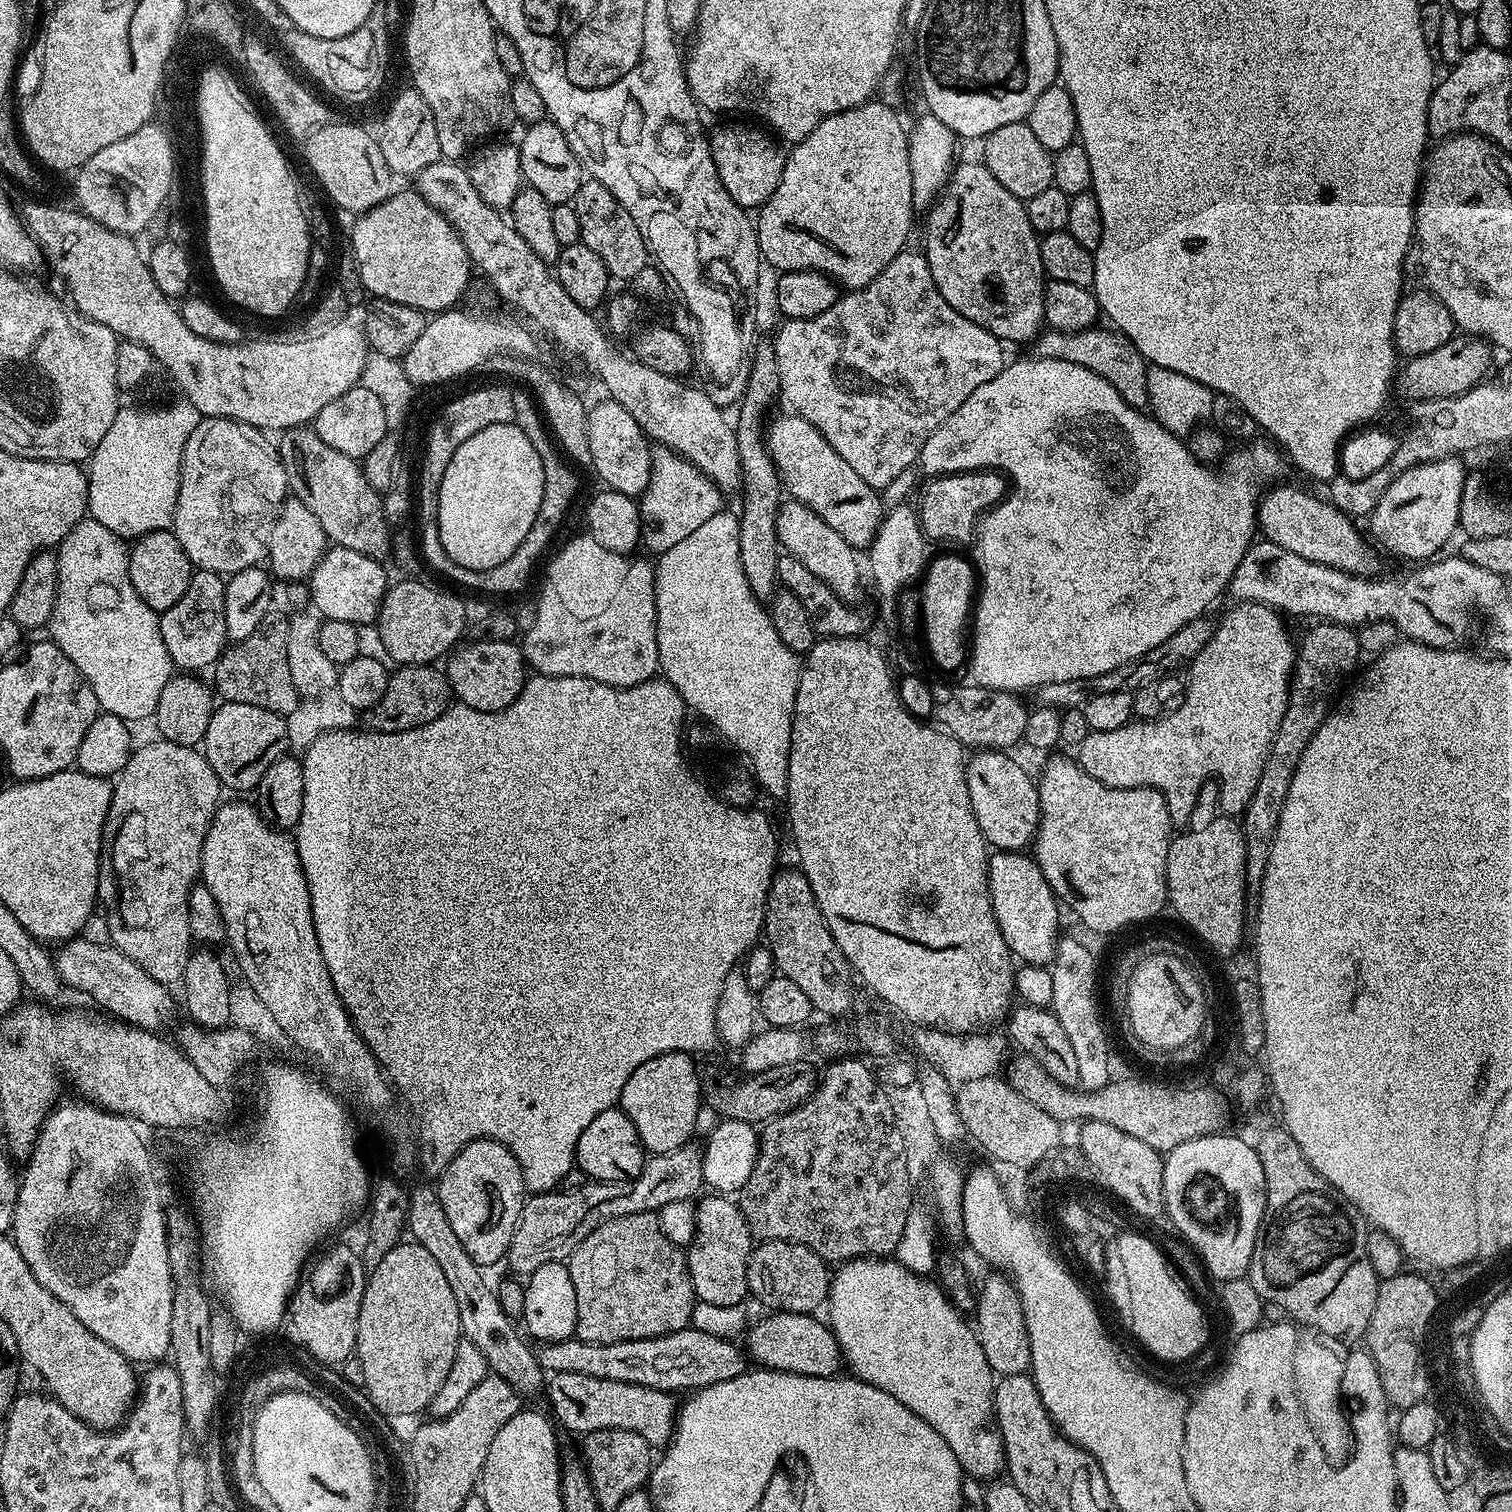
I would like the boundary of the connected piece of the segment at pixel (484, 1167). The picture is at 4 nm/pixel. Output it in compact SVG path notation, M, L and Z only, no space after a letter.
M472 1140L443 1169L438 1187L440 1208L446 1210L450 1230L481 1266L496 1264L508 1255L508 1247L526 1201L524 1175L518 1158L497 1140Z

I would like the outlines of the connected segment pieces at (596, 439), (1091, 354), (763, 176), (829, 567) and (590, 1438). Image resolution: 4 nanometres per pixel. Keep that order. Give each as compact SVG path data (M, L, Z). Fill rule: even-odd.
M603 399L587 409L591 471L596 471L608 483L605 485L611 491L640 498L651 482L653 449L650 447L648 437L638 426L638 422L630 418L629 412L622 410L617 400Z
M1108 326L1100 327L1083 328L1080 332L1041 331L1031 345L1031 355L1041 360L1065 360L1086 366L1086 370L1094 370L1094 374L1106 378L1106 382L1110 382L1110 386L1114 386L1114 390L1118 390L1118 394L1122 394L1122 398L1130 406L1147 409L1148 361L1120 332Z
M724 124L721 128L711 129L708 137L710 154L714 158L718 178L722 186L726 186L726 194L730 194L737 206L745 210L756 210L765 204L770 194L778 190L778 182L782 178L785 149L780 149L781 145L767 131L764 132L747 128L744 124Z
M788 498L776 510L776 533L780 539L781 549L787 555L802 562L802 566L806 566L806 570L810 570L810 574L814 574L819 580L825 580L837 598L856 602L860 596L860 564L862 568L862 560L861 557L860 560L856 557L859 556L857 549L852 548L850 542L846 542L846 538L842 538L842 534L838 534L838 530L830 530L830 526L826 526L826 522L822 522L822 518L818 518L818 514L814 514L814 510Z
M607 1428L587 1433L583 1437L584 1453L582 1459L588 1470L588 1477L601 1509L610 1510L626 1498L626 1494L641 1491L649 1483L654 1467L654 1449L638 1434L630 1430Z

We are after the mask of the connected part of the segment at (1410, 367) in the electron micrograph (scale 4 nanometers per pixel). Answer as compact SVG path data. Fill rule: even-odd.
M1467 334L1453 335L1438 350L1430 350L1430 354L1411 357L1408 364L1399 369L1398 392L1408 399L1408 402L1422 400L1441 400L1451 396L1460 396L1469 392L1485 379L1484 376L1492 368L1493 345L1479 336Z

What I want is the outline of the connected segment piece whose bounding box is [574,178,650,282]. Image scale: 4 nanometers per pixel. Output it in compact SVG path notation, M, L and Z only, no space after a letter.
M588 178L583 181L576 195L574 207L578 214L580 227L580 243L590 246L598 258L606 265L609 277L613 281L626 280L632 282L643 267L650 264L648 247L642 238L642 230L634 226L634 218L626 214L626 206L602 186L602 182Z

